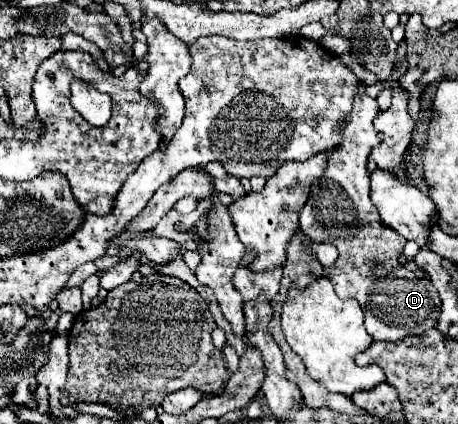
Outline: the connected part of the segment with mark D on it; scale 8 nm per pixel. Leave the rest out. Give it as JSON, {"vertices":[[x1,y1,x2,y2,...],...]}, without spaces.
{"vertices":[[362,83,360,91,356,93,356,99,354,99,352,113,348,115,348,121,342,129,342,141,338,145,340,149,328,161,324,175,312,183,308,201,300,211,300,229,304,231,304,235,308,239,312,239,316,243,332,243,338,249,338,259,328,269,328,275,332,275,332,283,336,287,338,297,342,297,342,299,354,297,360,303,364,317,366,317,366,321,364,321,366,331,372,335,374,341,392,341,394,343,394,341,400,341,406,337,420,337,428,329,436,327,438,317,440,317,440,295,432,287,430,279,420,277,414,271,406,271,398,263,398,257,406,245,406,239,400,239,400,235,396,235,396,231,392,231,390,227,384,227,384,223,380,223,380,217,376,215,376,207,370,203,370,179,368,179,366,165,368,165,368,157,370,157,372,149,380,143,378,133,372,127,372,119,378,115,378,111,380,111,378,103,364,93,364,83]]}

